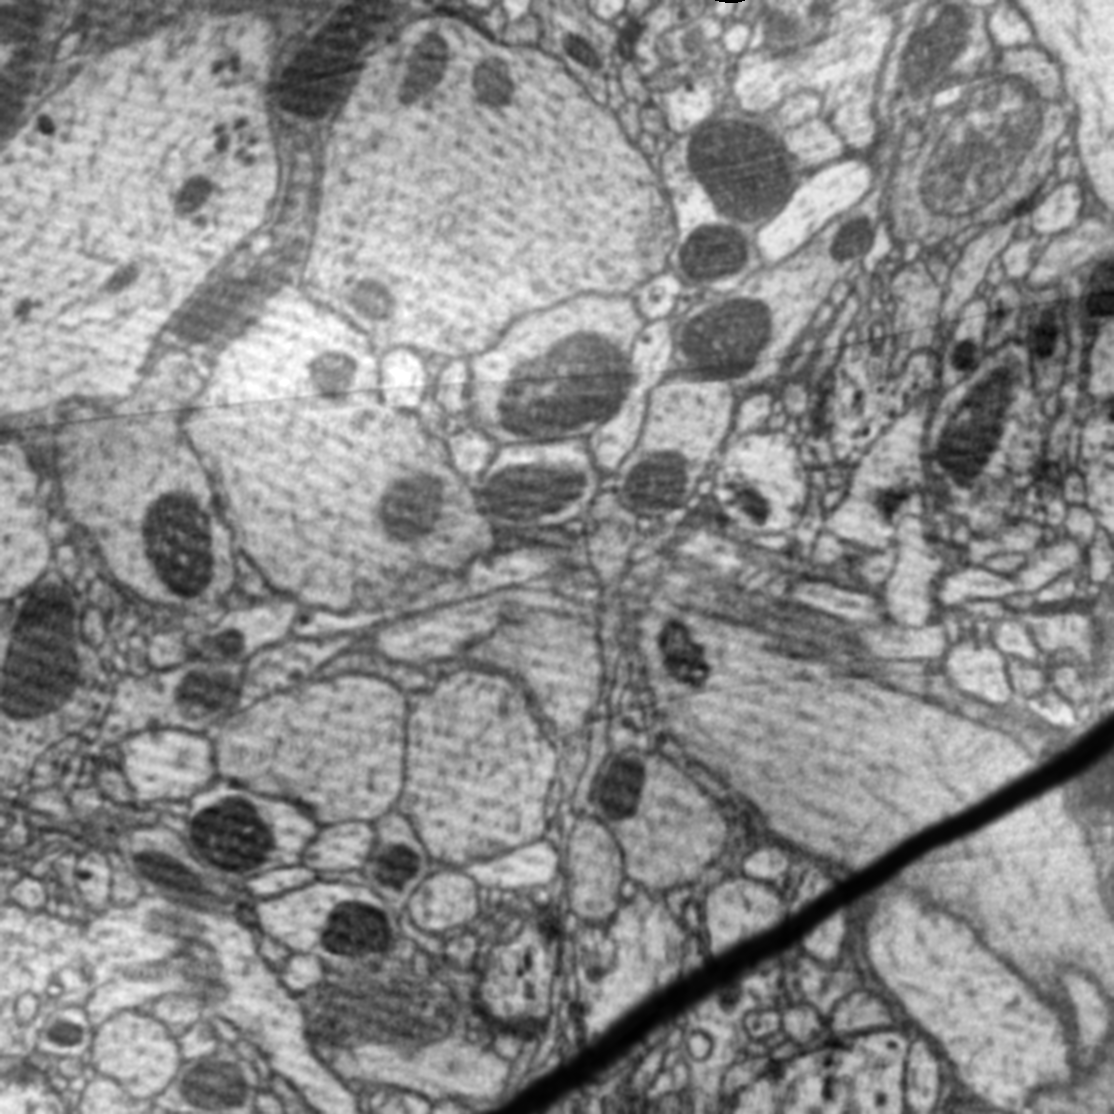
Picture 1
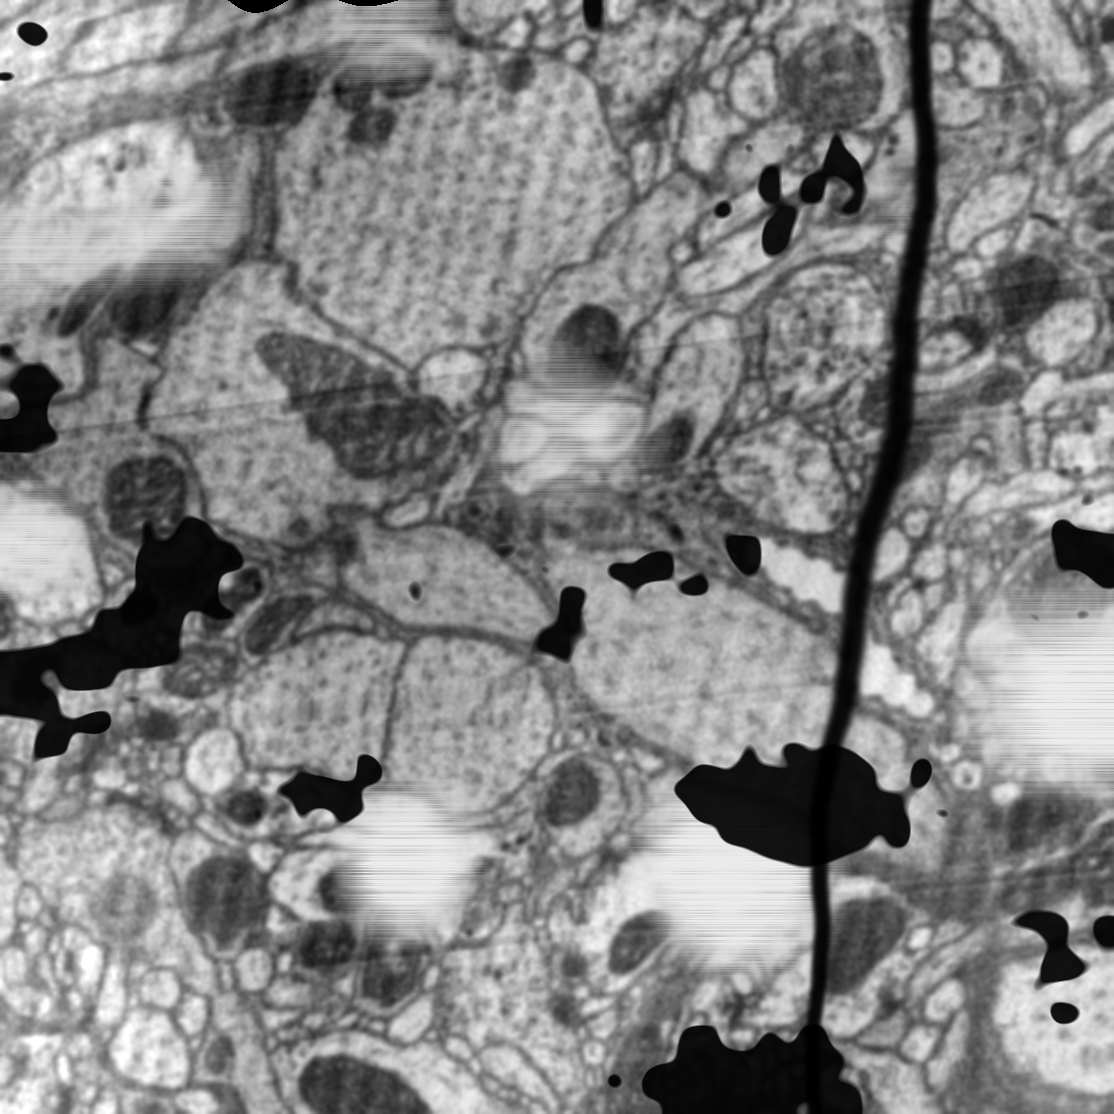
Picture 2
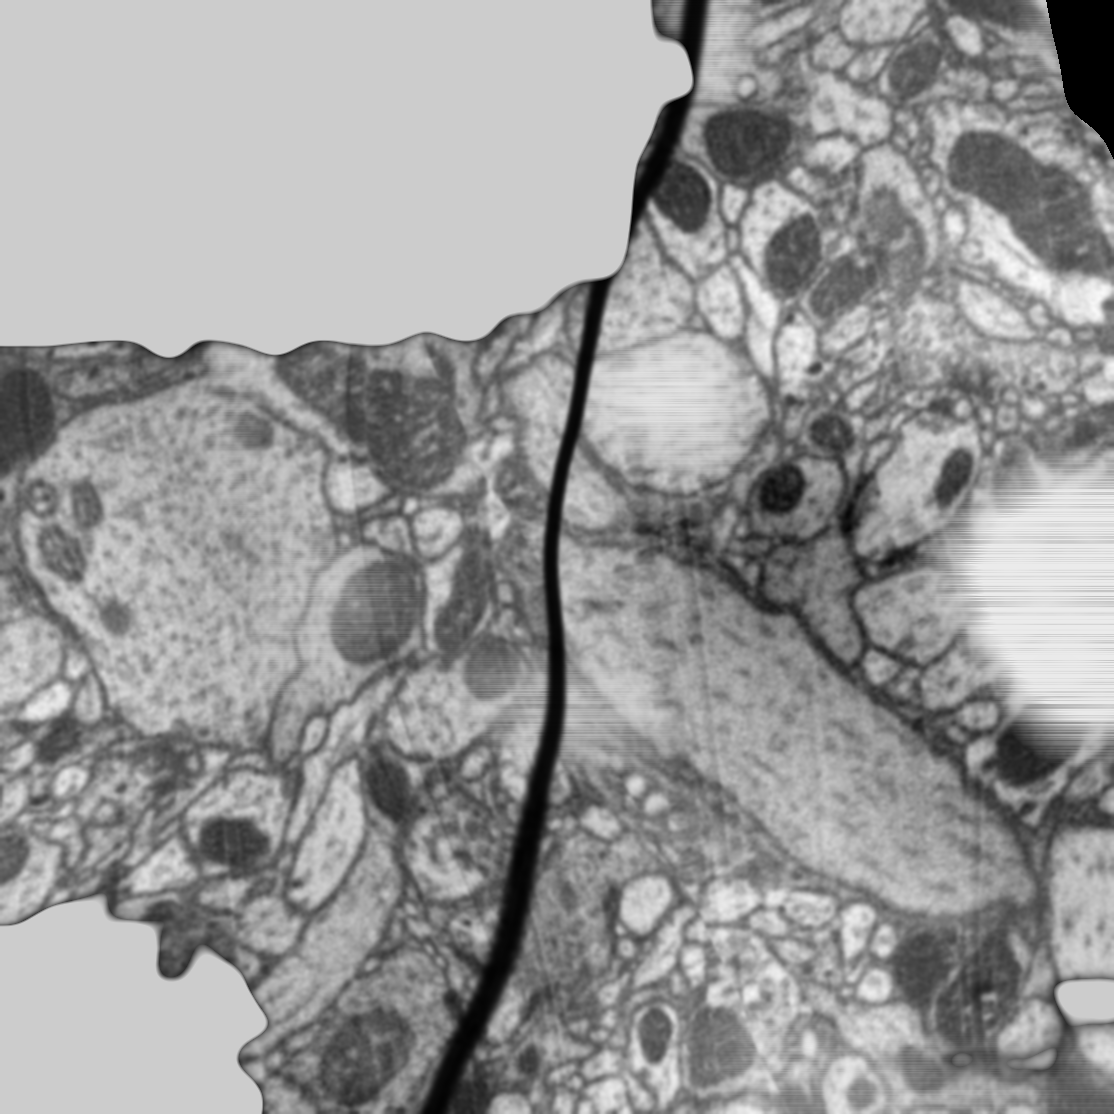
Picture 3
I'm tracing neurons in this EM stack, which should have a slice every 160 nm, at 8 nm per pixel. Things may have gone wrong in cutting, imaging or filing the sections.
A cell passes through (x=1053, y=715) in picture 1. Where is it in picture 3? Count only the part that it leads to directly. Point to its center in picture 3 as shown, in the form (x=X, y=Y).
(x=816, y=909)

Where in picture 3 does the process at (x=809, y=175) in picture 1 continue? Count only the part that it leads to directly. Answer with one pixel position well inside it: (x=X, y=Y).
(x=327, y=847)

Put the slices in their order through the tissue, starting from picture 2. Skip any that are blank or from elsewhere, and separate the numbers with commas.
2, 3, 1

